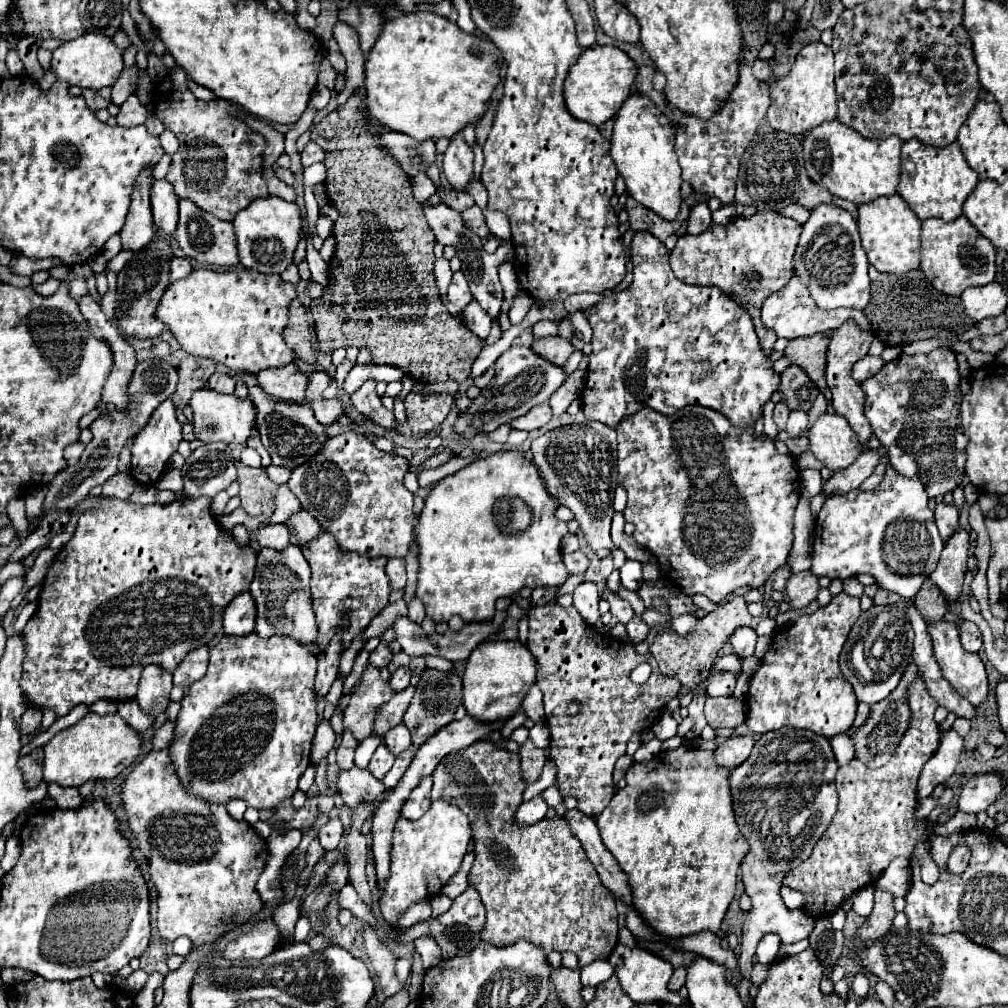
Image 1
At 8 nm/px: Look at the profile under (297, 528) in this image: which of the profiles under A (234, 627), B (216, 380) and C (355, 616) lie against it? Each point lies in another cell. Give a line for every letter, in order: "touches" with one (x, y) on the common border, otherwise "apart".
A: apart
B: apart
C: touches (312, 539)

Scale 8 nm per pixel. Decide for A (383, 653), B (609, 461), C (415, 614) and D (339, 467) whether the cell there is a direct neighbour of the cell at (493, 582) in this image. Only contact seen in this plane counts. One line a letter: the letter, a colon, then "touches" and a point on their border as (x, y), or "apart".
A: apart
B: touches (544, 483)
C: touches (422, 602)
D: touches (413, 529)

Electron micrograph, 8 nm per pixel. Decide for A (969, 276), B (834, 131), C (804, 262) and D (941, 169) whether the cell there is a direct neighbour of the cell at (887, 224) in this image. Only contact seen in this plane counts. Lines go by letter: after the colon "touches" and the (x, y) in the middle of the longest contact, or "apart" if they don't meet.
A: touches (920, 244)
B: touches (877, 198)
C: touches (861, 242)
D: touches (909, 206)

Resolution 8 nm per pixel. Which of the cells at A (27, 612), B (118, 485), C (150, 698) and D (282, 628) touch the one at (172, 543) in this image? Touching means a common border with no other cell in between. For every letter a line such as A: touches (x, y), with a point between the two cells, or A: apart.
A: touches (30, 617)
B: touches (115, 497)
C: touches (143, 670)
D: touches (253, 572)

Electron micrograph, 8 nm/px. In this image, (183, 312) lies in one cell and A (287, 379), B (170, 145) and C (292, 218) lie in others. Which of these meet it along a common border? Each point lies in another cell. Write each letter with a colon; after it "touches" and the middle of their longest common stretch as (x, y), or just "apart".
A: touches (274, 367)
B: apart
C: touches (261, 272)

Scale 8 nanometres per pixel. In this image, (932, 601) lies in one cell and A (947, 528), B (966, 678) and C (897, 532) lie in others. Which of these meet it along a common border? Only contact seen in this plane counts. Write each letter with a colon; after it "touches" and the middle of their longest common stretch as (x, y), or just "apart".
A: apart
B: touches (934, 621)
C: touches (920, 587)

